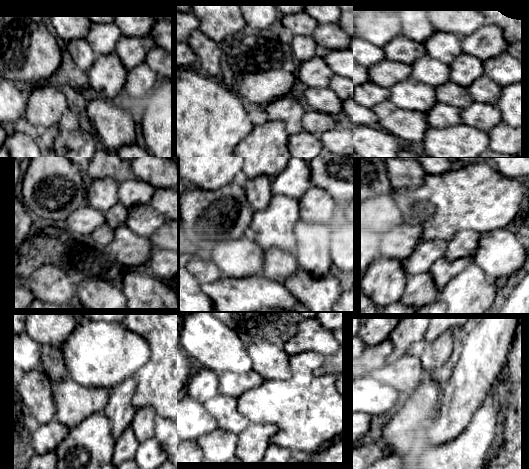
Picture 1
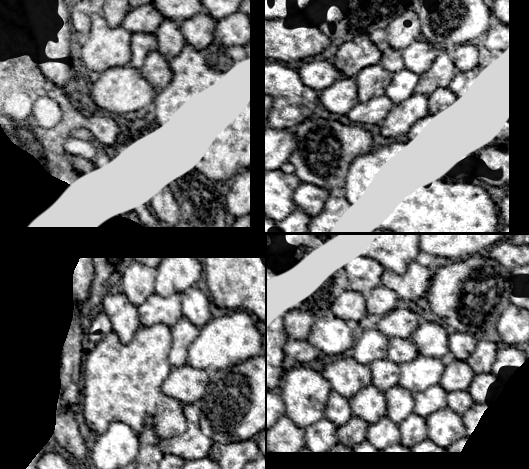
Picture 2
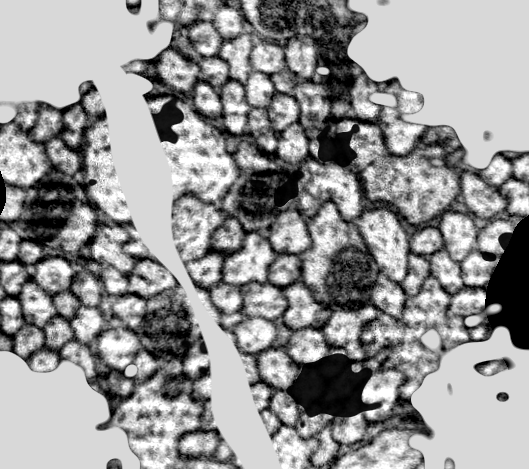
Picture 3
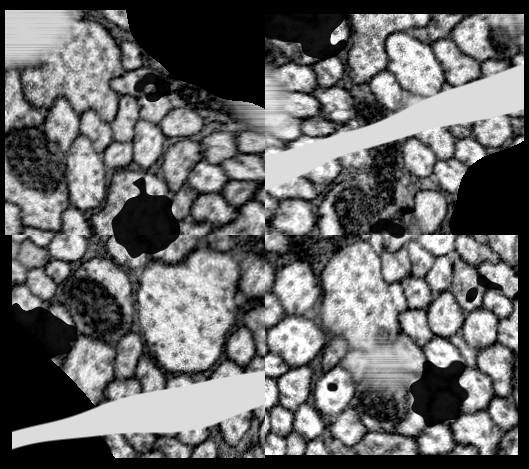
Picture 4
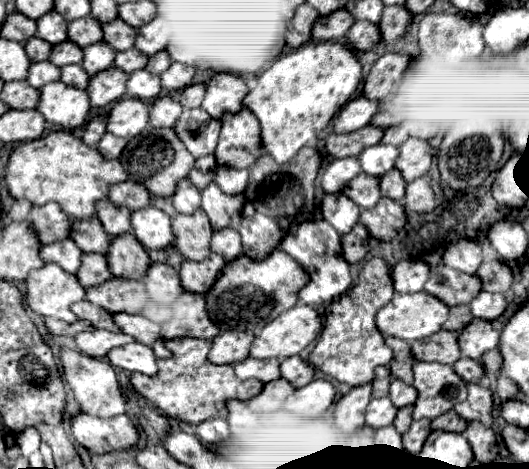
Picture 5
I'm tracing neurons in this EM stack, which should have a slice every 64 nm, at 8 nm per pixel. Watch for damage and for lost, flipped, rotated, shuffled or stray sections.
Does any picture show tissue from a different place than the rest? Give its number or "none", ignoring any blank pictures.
none

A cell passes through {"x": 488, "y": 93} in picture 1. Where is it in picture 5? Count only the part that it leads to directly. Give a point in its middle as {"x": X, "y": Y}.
{"x": 38, "y": 51}

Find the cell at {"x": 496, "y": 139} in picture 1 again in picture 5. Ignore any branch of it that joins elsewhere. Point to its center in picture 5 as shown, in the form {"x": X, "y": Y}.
{"x": 18, "y": 95}

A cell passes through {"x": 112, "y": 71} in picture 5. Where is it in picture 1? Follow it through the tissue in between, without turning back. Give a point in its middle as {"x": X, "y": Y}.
{"x": 404, "y": 123}

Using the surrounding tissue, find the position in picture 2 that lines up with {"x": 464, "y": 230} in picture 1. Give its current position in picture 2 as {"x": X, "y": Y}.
{"x": 174, "y": 74}

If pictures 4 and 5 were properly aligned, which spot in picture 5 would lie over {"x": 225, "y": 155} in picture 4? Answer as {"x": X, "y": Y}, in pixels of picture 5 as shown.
{"x": 374, "y": 439}

